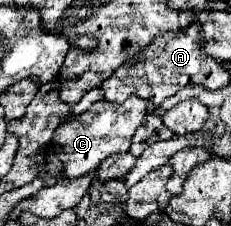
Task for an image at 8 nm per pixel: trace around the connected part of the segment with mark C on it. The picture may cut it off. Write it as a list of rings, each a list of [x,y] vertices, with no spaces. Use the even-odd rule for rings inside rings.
[[[129,97],[121,105],[109,103],[109,101],[99,101],[99,103],[93,103],[83,115],[77,115],[71,121],[61,123],[53,133],[51,145],[57,153],[57,157],[61,157],[61,161],[63,161],[65,175],[69,179],[81,177],[89,171],[95,171],[105,157],[125,153],[131,145],[131,139],[133,139],[137,127],[143,123],[147,111],[149,111],[149,101],[139,99],[139,97]]]

